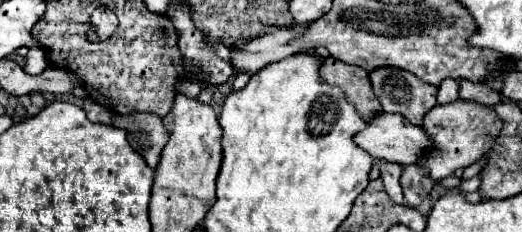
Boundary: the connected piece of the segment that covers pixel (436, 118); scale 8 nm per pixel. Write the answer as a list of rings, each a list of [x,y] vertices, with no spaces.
[[[457,99],[453,103],[445,105],[435,105],[431,113],[425,115],[423,119],[423,129],[425,133],[435,141],[435,153],[429,151],[421,159],[421,167],[425,167],[431,173],[431,179],[441,181],[449,175],[453,175],[455,169],[465,169],[471,163],[479,161],[489,149],[493,147],[495,137],[501,133],[503,121],[497,117],[493,107],[479,105],[477,101],[463,101]]]

